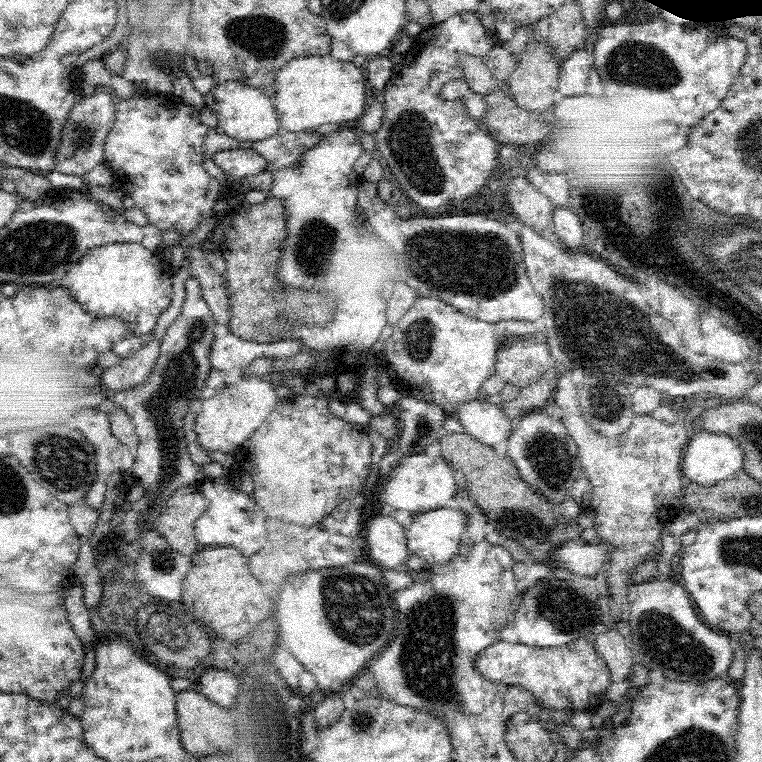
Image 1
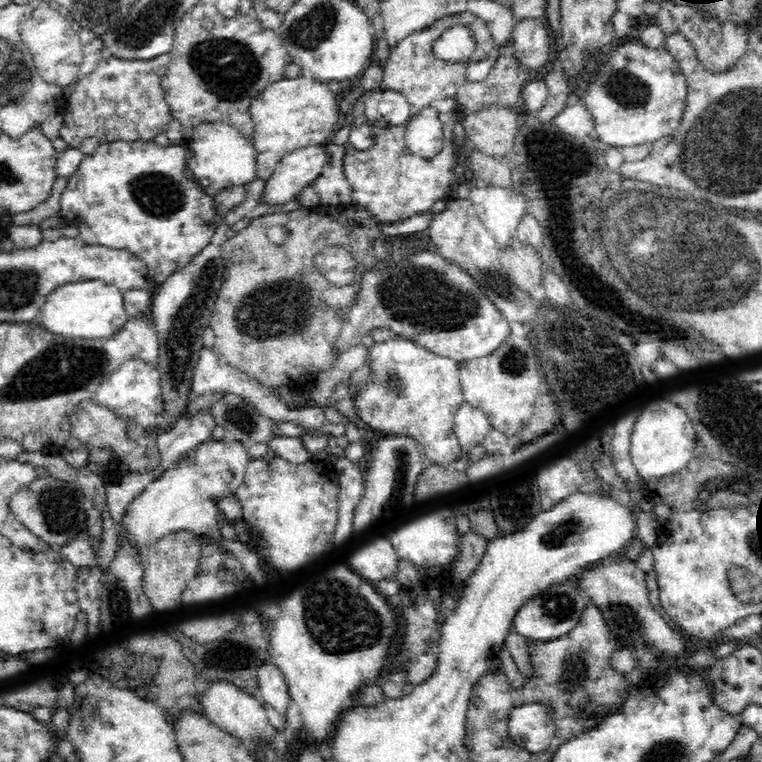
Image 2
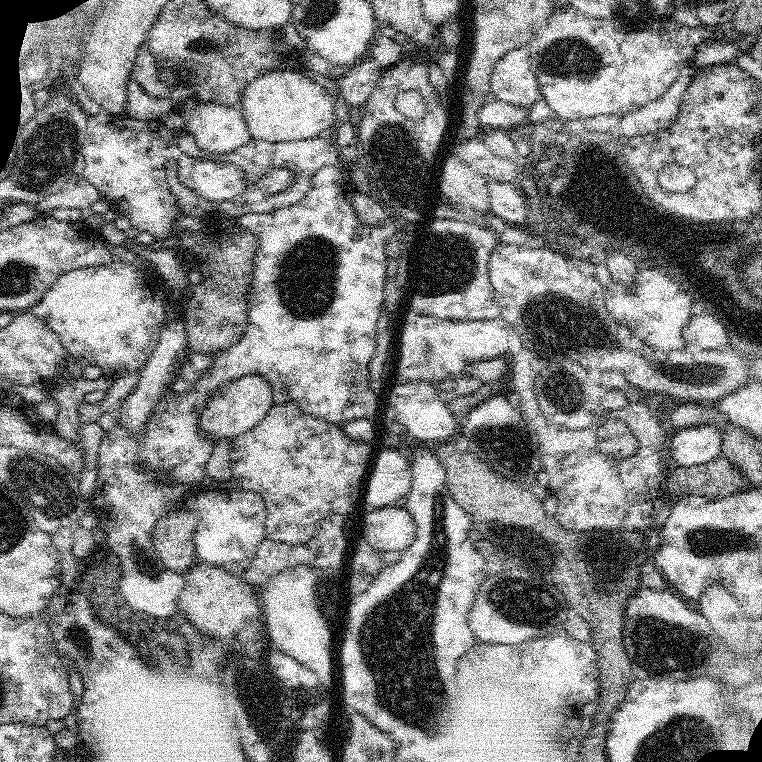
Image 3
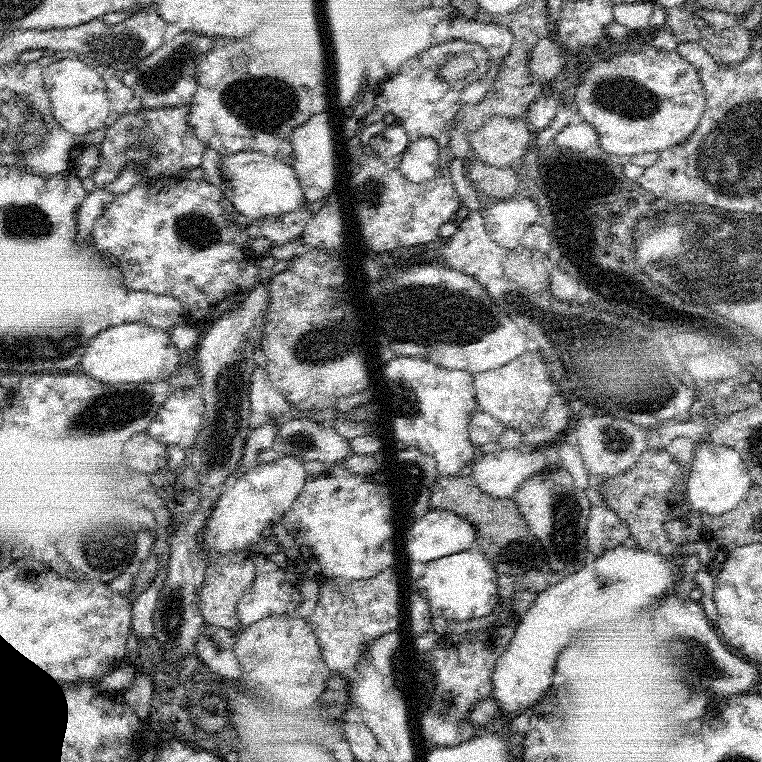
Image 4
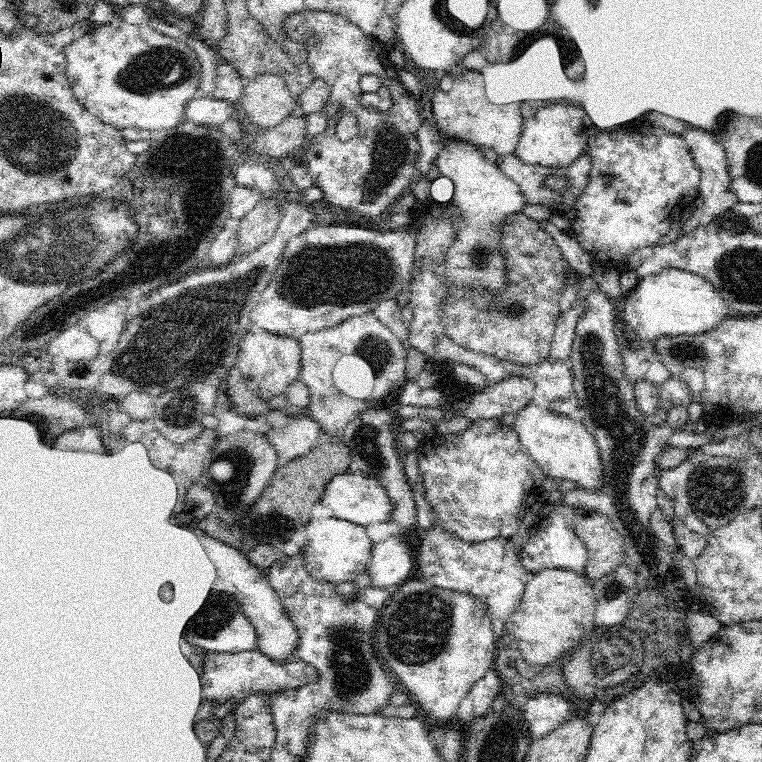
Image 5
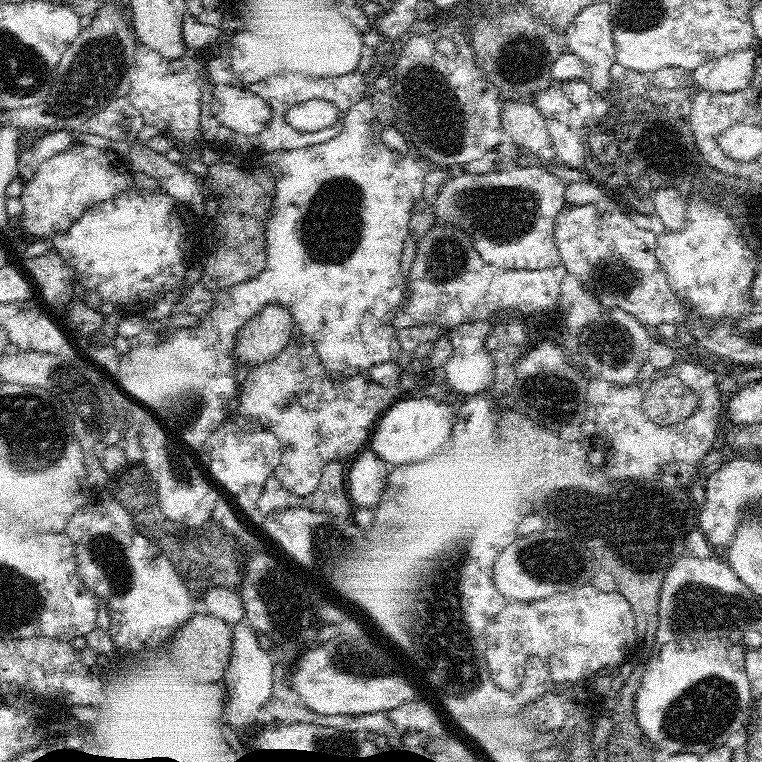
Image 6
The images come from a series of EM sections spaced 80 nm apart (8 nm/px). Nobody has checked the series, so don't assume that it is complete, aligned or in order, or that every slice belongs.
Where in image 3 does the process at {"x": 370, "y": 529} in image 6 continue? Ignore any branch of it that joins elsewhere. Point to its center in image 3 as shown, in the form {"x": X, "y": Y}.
{"x": 360, "y": 559}

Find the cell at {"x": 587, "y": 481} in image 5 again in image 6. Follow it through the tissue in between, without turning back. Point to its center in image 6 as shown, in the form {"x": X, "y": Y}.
{"x": 267, "y": 332}

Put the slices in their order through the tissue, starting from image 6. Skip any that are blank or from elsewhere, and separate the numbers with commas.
6, 3, 1, 5, 4, 2

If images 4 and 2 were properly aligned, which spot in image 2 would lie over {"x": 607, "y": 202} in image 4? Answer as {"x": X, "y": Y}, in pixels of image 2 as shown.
{"x": 594, "y": 191}

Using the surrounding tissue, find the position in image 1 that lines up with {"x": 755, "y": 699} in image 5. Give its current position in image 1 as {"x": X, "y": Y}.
{"x": 19, "y": 670}

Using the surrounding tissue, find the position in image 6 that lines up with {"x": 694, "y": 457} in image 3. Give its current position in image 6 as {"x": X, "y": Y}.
{"x": 742, "y": 421}

